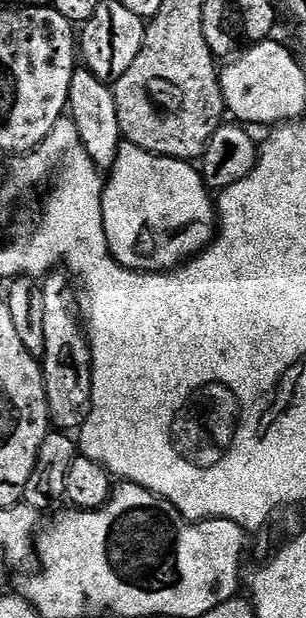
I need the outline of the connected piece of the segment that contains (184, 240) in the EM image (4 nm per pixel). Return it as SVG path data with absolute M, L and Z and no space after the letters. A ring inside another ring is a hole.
M128 144L122 145L121 151L117 153L117 159L112 170L108 171L103 182L101 191L101 203L103 204L103 228L107 232L107 244L109 251L113 253L113 258L120 264L126 266L128 270L140 270L142 272L168 272L186 262L190 258L201 253L215 237L215 202L210 191L205 185L205 179L201 176L201 171L196 165L180 158L164 158L158 154L147 152L138 146Z

